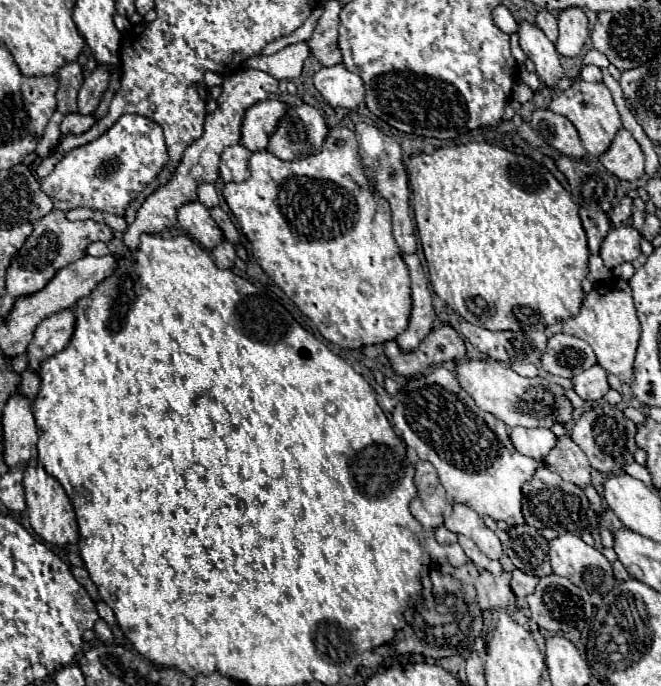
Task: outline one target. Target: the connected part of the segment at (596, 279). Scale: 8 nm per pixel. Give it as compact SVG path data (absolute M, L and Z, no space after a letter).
M590 255L590 261L588 261L588 275L586 275L586 279L582 281L584 293L590 293L600 281L610 279L610 277L612 277L612 271L610 271L608 267L604 267L600 255Z

